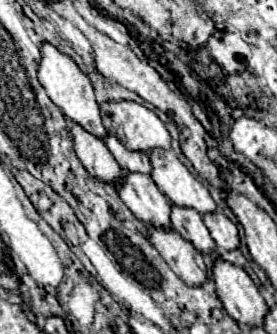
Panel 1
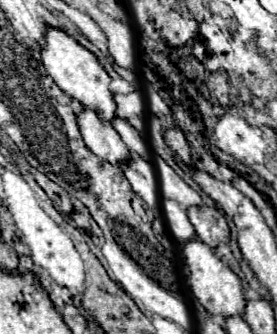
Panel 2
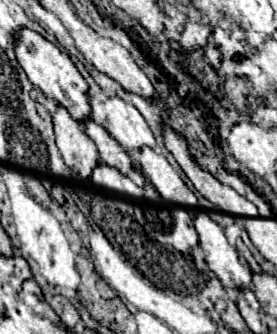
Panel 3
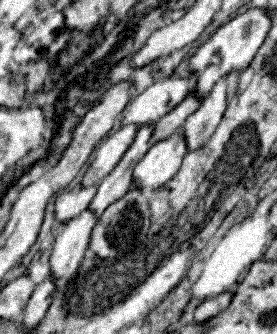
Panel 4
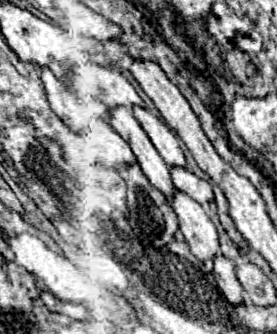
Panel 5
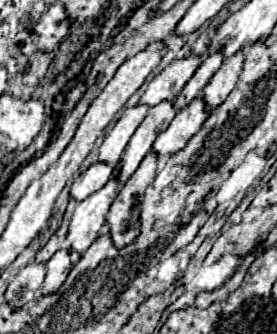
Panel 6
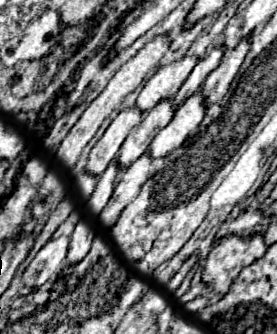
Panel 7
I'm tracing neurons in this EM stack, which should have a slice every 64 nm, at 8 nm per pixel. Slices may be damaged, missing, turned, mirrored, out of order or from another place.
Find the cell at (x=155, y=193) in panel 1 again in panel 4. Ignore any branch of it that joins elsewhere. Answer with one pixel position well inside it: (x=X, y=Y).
(x=159, y=165)

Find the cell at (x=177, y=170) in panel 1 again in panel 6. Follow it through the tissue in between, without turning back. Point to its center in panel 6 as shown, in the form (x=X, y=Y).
(x=116, y=139)

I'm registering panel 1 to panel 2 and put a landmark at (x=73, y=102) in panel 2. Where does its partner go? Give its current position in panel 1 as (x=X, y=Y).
(x=58, y=104)

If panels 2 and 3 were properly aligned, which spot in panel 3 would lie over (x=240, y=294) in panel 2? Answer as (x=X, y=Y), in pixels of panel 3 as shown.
(x=257, y=281)

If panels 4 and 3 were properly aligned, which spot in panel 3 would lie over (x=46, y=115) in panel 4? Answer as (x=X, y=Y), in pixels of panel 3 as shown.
(x=227, y=128)

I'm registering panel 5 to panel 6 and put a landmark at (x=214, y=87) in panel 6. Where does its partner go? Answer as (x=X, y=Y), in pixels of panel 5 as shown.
(x=65, y=93)

